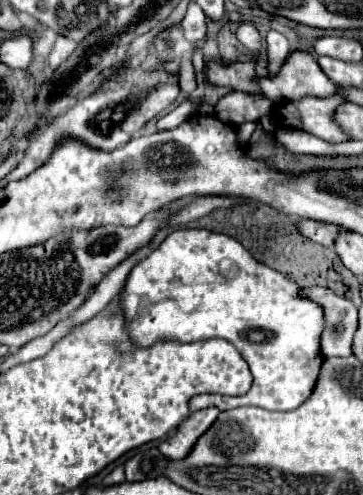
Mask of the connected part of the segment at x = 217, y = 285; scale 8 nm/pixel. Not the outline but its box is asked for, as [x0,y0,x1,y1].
[115,229,323,411]

